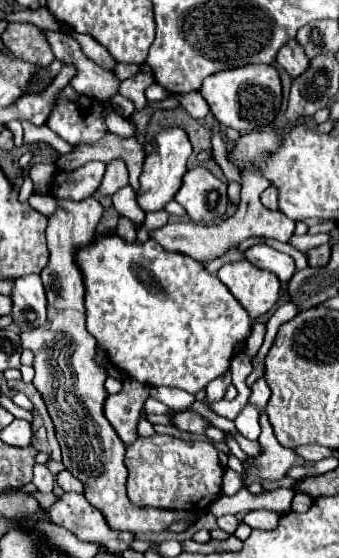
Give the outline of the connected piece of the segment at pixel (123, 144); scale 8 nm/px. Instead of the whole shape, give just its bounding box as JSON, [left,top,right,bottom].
[57,131,145,191]

